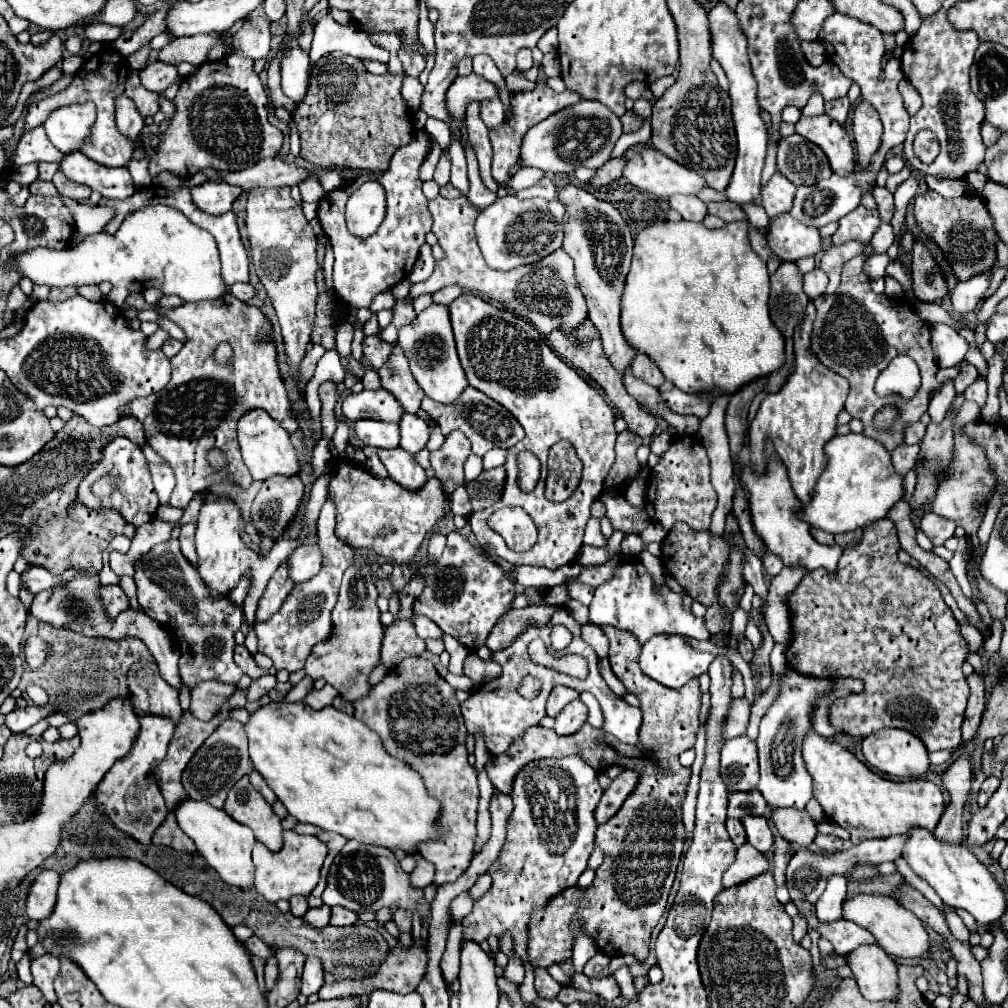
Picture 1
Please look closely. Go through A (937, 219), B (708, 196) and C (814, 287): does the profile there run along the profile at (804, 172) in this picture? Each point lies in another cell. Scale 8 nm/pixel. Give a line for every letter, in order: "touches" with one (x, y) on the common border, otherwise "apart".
A: apart
B: apart
C: apart

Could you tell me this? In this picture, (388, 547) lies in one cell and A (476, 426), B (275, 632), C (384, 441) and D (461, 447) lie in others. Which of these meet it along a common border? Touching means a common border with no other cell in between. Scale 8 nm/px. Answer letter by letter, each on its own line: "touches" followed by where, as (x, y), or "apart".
A: apart
B: touches (334, 524)
C: apart
D: touches (442, 486)

